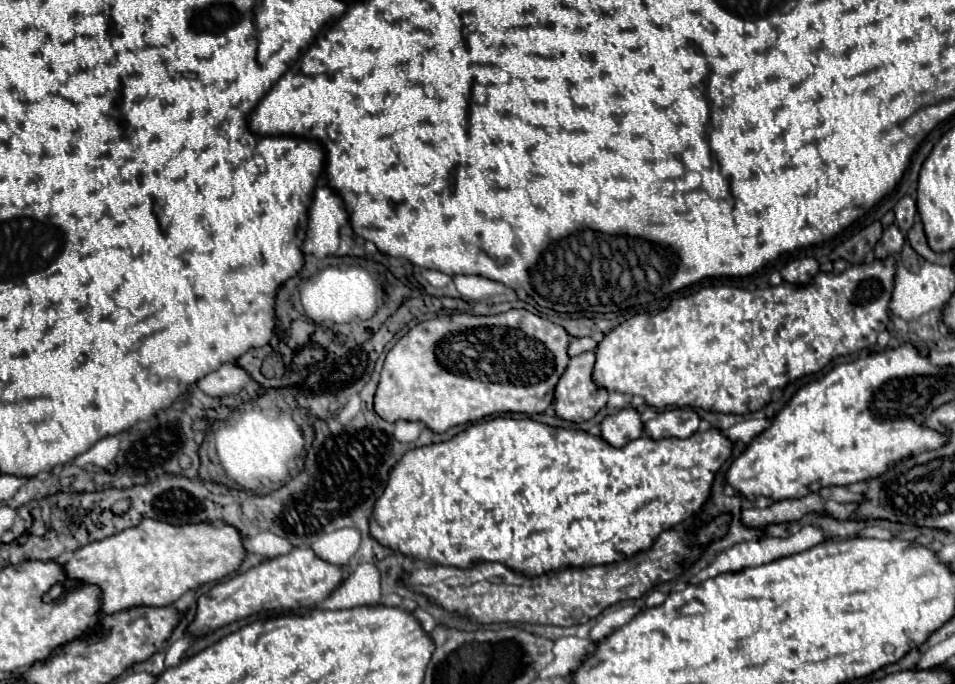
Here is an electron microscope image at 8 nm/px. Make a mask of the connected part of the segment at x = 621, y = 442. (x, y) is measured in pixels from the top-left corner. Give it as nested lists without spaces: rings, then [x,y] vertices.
[[[632,408],[610,414],[600,422],[600,438],[604,438],[610,446],[626,446],[630,440],[638,438],[642,430],[642,420]]]

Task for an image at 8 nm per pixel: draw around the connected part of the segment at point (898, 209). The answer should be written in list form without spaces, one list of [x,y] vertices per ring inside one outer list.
[[[904,196],[900,202],[894,206],[894,214],[896,214],[896,224],[902,230],[902,234],[906,234],[912,224],[914,224],[914,216],[916,216],[916,202],[910,196]]]

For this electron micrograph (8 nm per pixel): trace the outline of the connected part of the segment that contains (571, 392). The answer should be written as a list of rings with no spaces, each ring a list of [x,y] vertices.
[[[586,352],[570,358],[560,382],[554,390],[552,408],[558,418],[568,422],[584,422],[594,418],[594,414],[604,408],[608,400],[608,390],[598,388],[592,382],[594,354]]]

